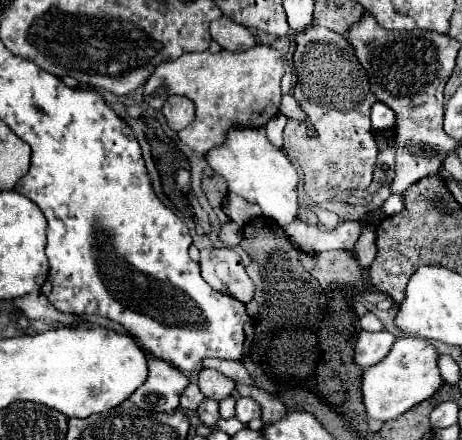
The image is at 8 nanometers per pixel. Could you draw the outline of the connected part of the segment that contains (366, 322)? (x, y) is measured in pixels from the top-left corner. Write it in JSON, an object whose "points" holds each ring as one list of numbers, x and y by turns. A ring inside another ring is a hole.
{"points":[[365,312,361,318,361,328,369,330,369,332,377,332,377,330,383,330,383,324,373,312]]}

